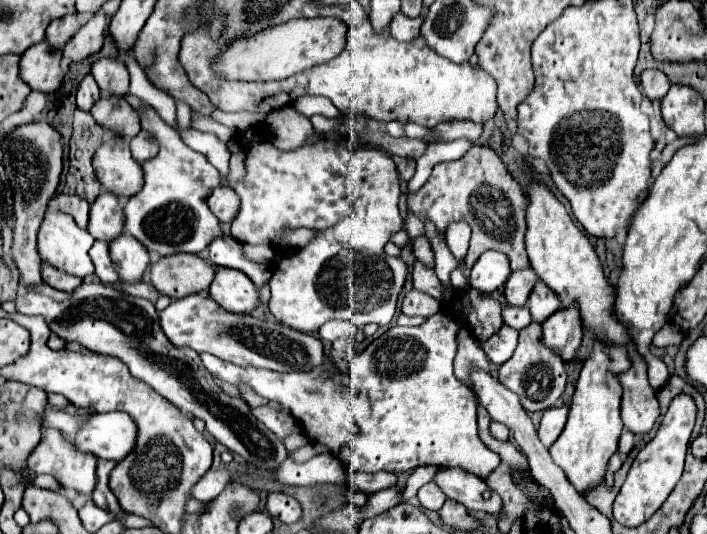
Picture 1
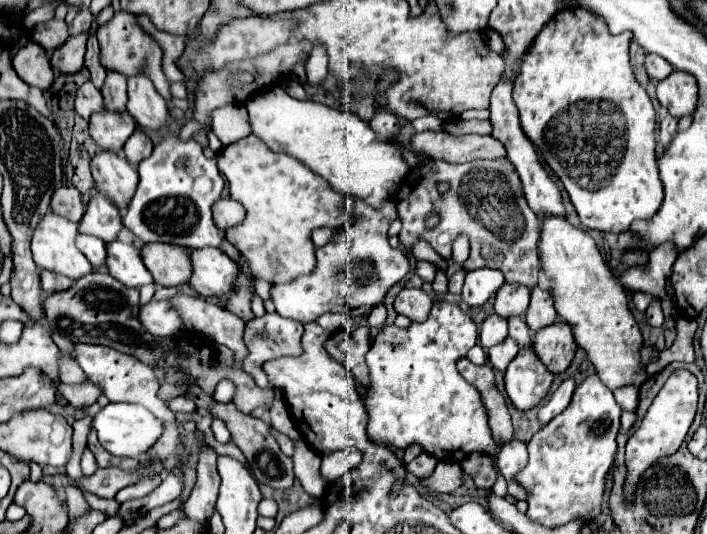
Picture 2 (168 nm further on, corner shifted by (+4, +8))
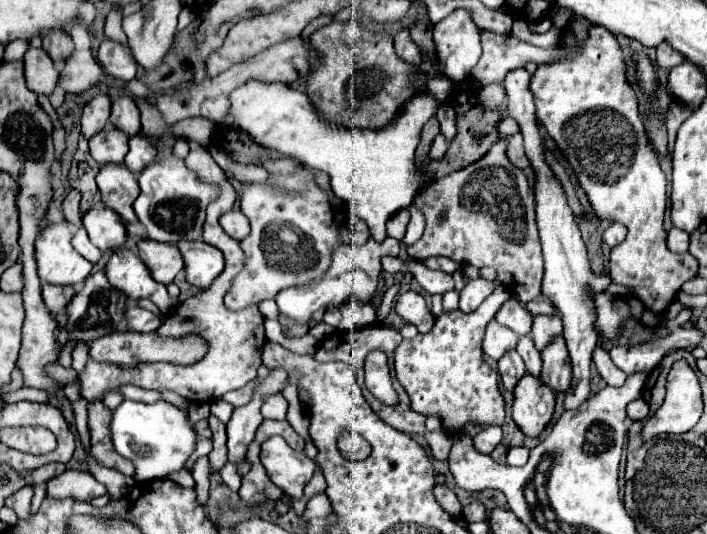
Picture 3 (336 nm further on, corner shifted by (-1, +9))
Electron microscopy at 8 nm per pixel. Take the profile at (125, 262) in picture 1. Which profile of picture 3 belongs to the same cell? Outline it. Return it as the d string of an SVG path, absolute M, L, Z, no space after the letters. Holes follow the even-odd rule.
M118 249L114 251L114 255L110 257L108 265L106 265L106 275L110 279L110 283L124 291L130 299L142 299L148 297L150 301L154 301L158 305L158 309L168 315L170 307L172 311L176 311L180 307L180 299L172 299L168 295L166 285L156 283L148 271L148 267L142 263L142 259L130 251L130 249Z

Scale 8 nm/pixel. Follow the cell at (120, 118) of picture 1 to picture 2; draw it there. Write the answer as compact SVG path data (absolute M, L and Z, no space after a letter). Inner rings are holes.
M103 110L99 114L93 114L89 120L89 134L99 150L121 152L125 140L133 134L133 130L135 130L135 122L127 112L115 114Z

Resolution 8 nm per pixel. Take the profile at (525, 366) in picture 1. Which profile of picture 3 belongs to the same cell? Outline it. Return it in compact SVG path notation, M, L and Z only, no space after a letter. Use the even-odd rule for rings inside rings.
M526 373L514 387L512 417L528 437L536 437L552 419L554 403L554 391L546 383L542 383L540 377Z

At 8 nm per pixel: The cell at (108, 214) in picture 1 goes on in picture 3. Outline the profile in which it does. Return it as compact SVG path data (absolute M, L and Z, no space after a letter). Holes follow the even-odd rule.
M92 207L82 221L90 241L102 251L118 249L126 241L126 227L122 217L110 207Z

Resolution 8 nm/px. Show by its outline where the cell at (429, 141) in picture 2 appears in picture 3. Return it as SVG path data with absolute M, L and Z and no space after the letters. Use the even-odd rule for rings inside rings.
M516 133L516 135L506 135L506 137L500 137L500 139L506 139L506 155L510 157L510 163L514 163L516 167L520 169L526 169L530 163L524 155L524 145L522 145L522 135Z

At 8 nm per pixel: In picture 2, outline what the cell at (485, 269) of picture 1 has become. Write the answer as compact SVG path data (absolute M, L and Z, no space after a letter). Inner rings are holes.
M481 268L481 270L467 272L465 284L461 290L461 298L465 300L465 304L469 304L473 308L483 306L503 286L503 282L505 282L505 278L497 270Z

